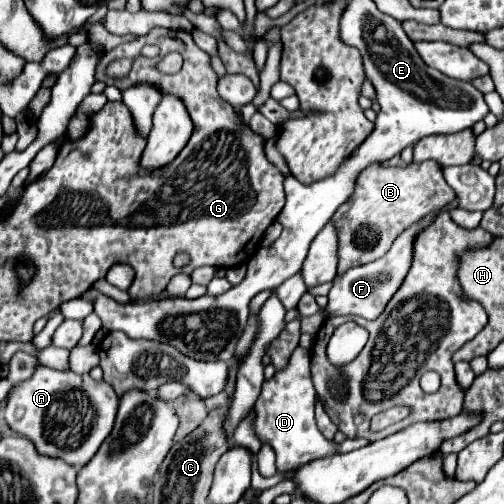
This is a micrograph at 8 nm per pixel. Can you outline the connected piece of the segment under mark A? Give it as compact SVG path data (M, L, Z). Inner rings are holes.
M38 364L28 380L14 384L8 392L4 420L16 434L32 440L40 454L56 456L82 468L112 430L116 410L118 396L106 382L96 384L88 374L80 376ZM82 442L84 452L78 450L82 448Z

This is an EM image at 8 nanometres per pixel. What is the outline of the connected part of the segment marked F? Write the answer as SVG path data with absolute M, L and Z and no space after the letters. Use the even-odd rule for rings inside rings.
M436 212L426 214L420 222L406 228L394 240L392 248L382 258L368 262L364 266L350 268L346 274L342 274L342 278L338 276L334 280L330 294L328 294L328 300L334 300L334 310L326 310L326 318L332 318L336 314L358 314L358 316L364 316L368 320L376 318L384 310L384 304L388 304L388 300L392 298L392 292L396 292L396 288L400 286L400 280L404 280L404 276L408 272L408 264L412 262L412 240L414 240L416 232L420 232L420 228L424 228L432 220L434 214Z

